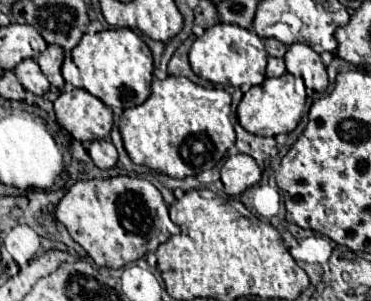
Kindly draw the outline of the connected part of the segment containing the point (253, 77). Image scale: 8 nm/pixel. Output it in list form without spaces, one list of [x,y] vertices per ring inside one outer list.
[[[216,23],[214,27],[206,29],[202,37],[198,37],[192,47],[190,47],[190,67],[192,71],[214,85],[226,85],[226,81],[232,87],[240,85],[260,85],[266,75],[266,49],[262,39],[248,29],[226,25],[226,23]]]

